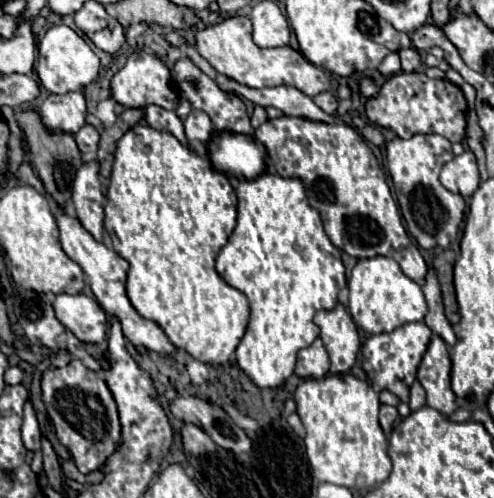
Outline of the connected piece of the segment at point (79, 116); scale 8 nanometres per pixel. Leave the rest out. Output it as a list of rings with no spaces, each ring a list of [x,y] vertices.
[[[84,90],[68,92],[64,96],[50,94],[40,106],[40,116],[52,132],[78,132],[86,124],[86,96]]]

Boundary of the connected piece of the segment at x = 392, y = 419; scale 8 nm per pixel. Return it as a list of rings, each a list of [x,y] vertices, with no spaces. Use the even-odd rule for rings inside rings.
[[[382,404],[382,406],[380,406],[380,426],[382,426],[382,430],[384,430],[386,436],[392,432],[392,428],[394,428],[396,422],[398,422],[398,412],[396,412],[396,408]]]

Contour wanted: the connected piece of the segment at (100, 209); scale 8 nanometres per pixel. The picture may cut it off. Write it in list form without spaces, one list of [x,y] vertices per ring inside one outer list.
[[[90,160],[80,166],[72,184],[72,200],[74,200],[76,216],[82,222],[82,226],[96,240],[102,240],[102,230],[104,230],[102,220],[104,220],[106,198],[100,188],[98,166],[100,166],[98,160]]]

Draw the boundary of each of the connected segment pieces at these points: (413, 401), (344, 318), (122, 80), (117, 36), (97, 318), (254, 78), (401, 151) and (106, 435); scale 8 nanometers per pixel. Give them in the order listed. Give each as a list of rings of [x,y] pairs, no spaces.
[[[416,380],[416,384],[412,384],[412,388],[410,388],[410,402],[408,402],[408,406],[410,406],[412,412],[416,412],[416,410],[420,410],[424,404],[426,404],[426,392],[424,392],[424,388],[420,386],[420,382]]]
[[[338,304],[332,312],[318,312],[314,324],[320,328],[320,338],[330,356],[330,374],[350,372],[360,350],[360,338],[346,308]]]
[[[146,52],[130,54],[124,68],[114,74],[110,86],[112,86],[112,98],[120,102],[124,108],[144,108],[148,104],[156,104],[166,110],[178,108],[178,94],[172,86],[172,74],[168,66],[154,54],[146,54]]]
[[[122,26],[118,30],[104,28],[104,30],[94,32],[94,36],[90,40],[104,52],[116,52],[124,42],[124,32],[122,32]]]
[[[58,294],[52,302],[56,318],[82,342],[98,344],[106,338],[106,312],[86,294]]]
[[[246,16],[226,18],[220,24],[203,27],[194,34],[194,48],[198,54],[208,60],[208,64],[218,72],[224,74],[238,84],[250,88],[274,88],[274,86],[294,86],[306,96],[314,98],[320,92],[330,88],[328,76],[322,68],[310,64],[300,52],[292,50],[290,46],[284,48],[258,48],[252,40],[252,24]]]
[[[416,134],[410,140],[395,137],[387,142],[384,140],[384,144],[386,168],[400,202],[402,216],[408,224],[408,232],[424,250],[448,248],[450,242],[458,236],[466,208],[464,198],[446,190],[438,180],[442,166],[454,158],[450,142],[436,134]]]
[[[72,360],[64,368],[44,370],[42,380],[42,400],[46,404],[46,412],[54,424],[58,440],[70,450],[78,470],[82,474],[90,474],[100,470],[110,454],[120,448],[120,418],[112,392],[94,372],[86,370],[80,360]]]

